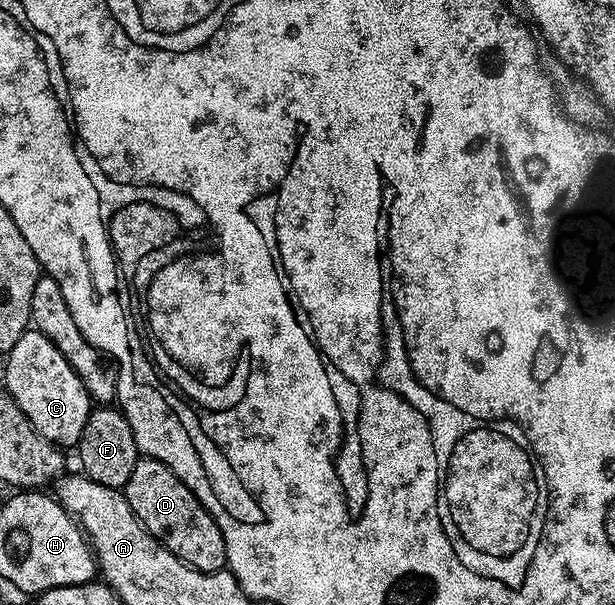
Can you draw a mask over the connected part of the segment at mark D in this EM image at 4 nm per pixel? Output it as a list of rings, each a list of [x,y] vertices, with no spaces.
[[[141,458],[134,466],[134,474],[123,488],[124,497],[130,502],[130,510],[142,522],[144,529],[155,538],[159,544],[166,546],[183,562],[200,572],[219,572],[227,565],[226,542],[222,538],[222,530],[214,522],[212,515],[198,502],[196,495],[173,474],[166,465],[151,458]]]

